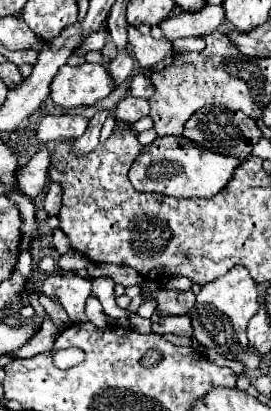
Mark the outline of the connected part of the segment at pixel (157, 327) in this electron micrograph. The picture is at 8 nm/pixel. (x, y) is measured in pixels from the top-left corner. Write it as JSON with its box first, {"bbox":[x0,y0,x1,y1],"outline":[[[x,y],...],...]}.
{"bbox":[152,315,191,337],"outline":[[[179,315],[179,317],[161,317],[161,321],[152,323],[152,332],[165,335],[165,333],[173,333],[173,335],[181,335],[181,337],[191,337],[191,319],[189,315]]]}

